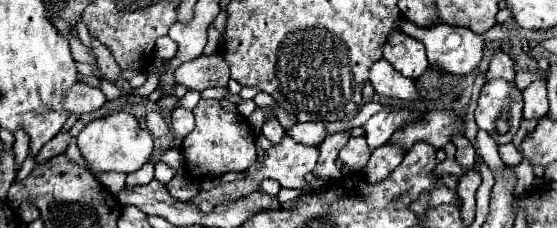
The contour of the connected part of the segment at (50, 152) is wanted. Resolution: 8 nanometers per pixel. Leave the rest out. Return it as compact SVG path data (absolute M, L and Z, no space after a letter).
M60 131L54 139L50 139L50 141L42 147L42 151L40 151L38 157L36 157L36 163L44 163L44 161L56 157L58 153L64 153L66 147L68 147L68 143L70 143L70 139L72 139L70 131Z

